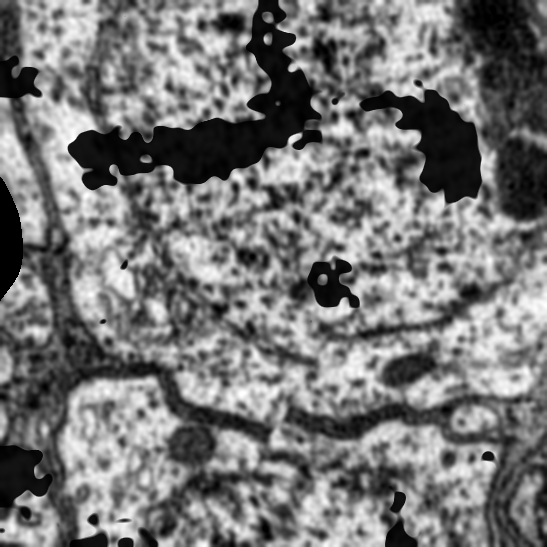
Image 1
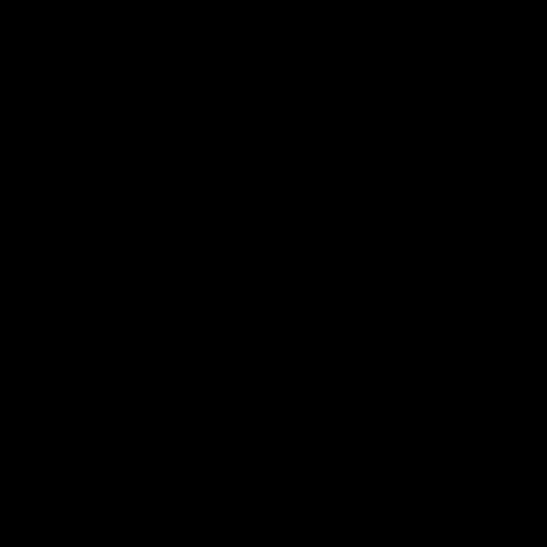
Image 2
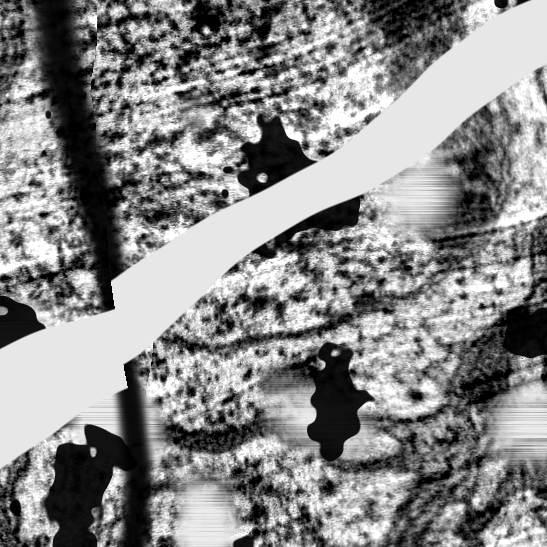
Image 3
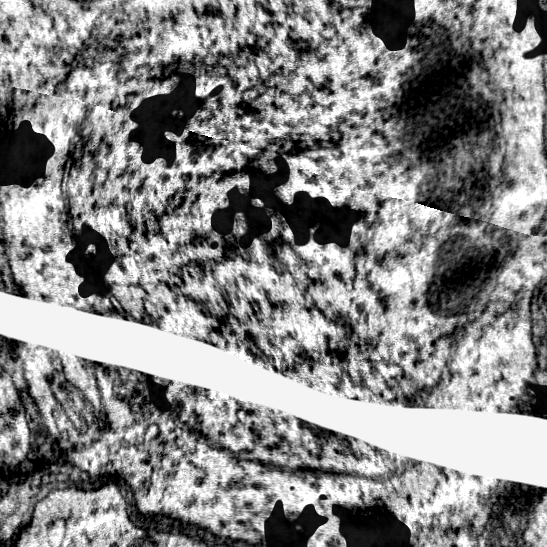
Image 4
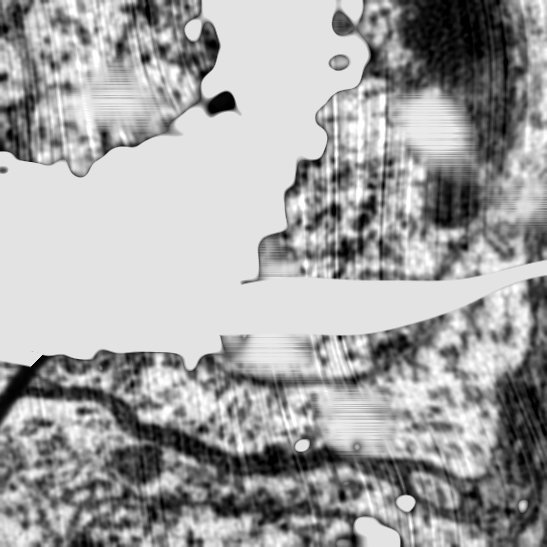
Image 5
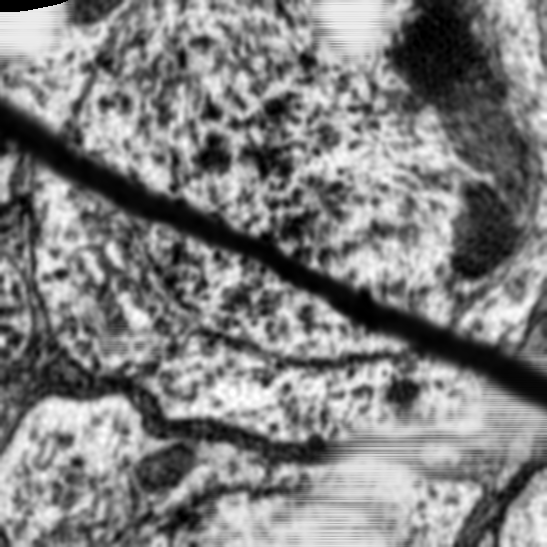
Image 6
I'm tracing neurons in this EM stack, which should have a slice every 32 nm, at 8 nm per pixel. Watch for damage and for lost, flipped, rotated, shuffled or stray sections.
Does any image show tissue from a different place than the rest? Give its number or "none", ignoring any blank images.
none

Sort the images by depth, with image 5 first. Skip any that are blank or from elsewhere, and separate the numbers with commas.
5, 6, 4, 3, 1

